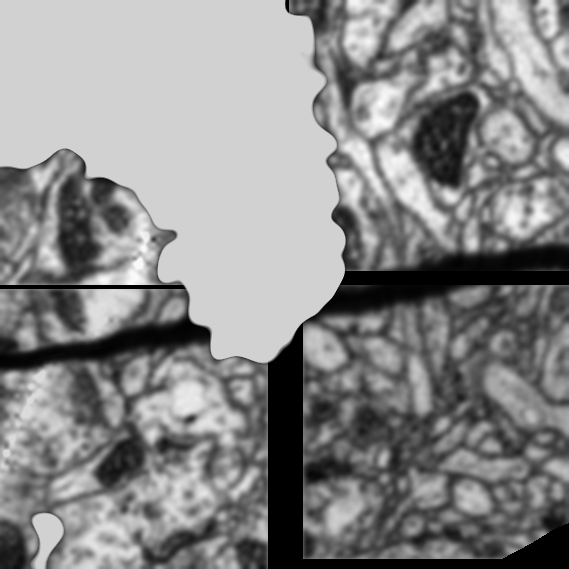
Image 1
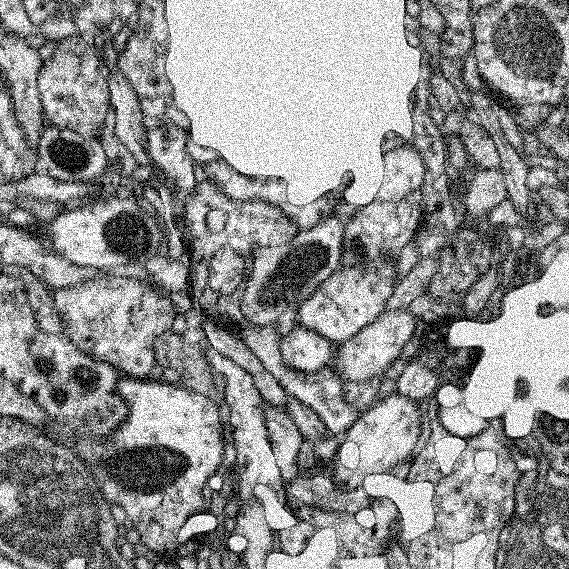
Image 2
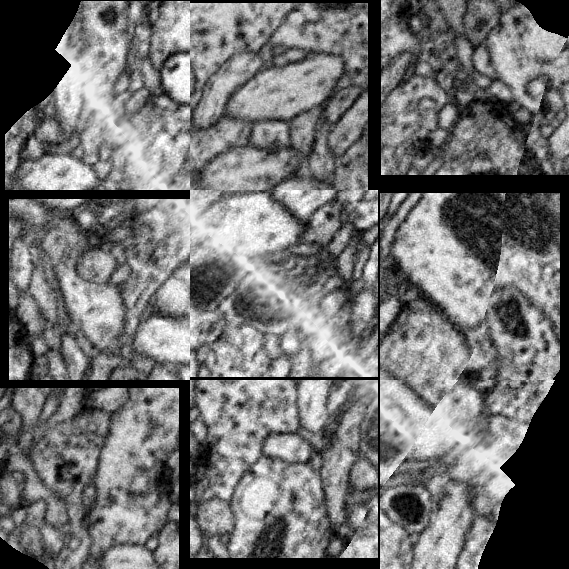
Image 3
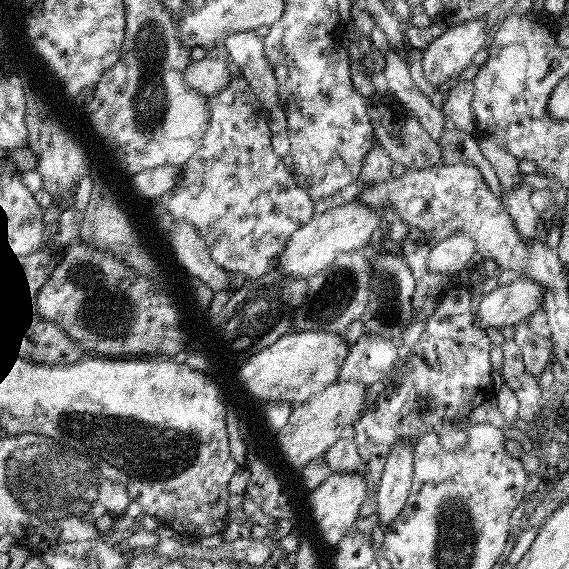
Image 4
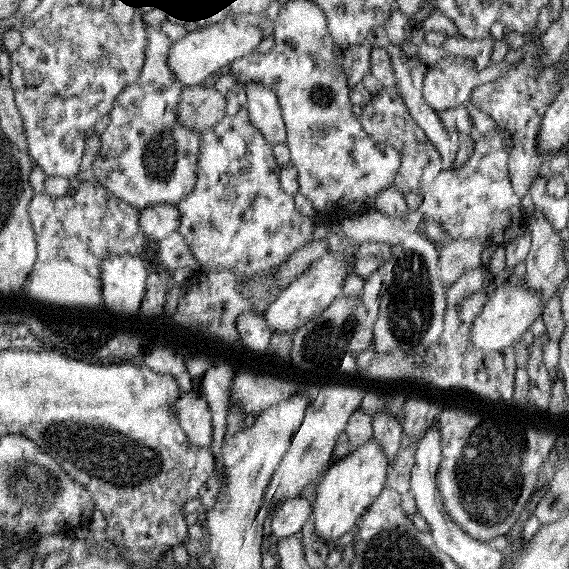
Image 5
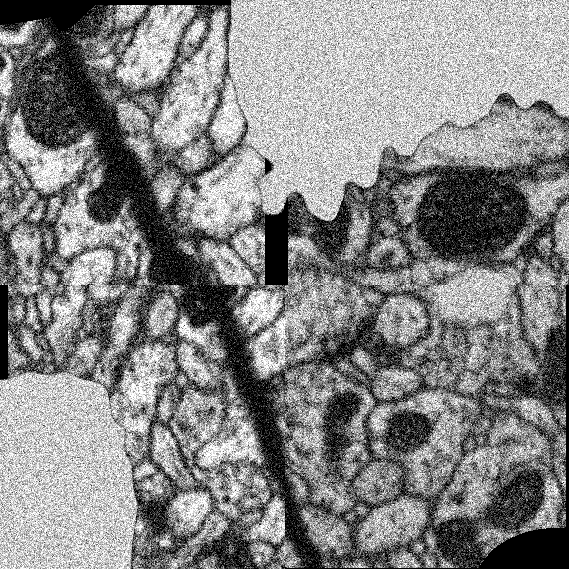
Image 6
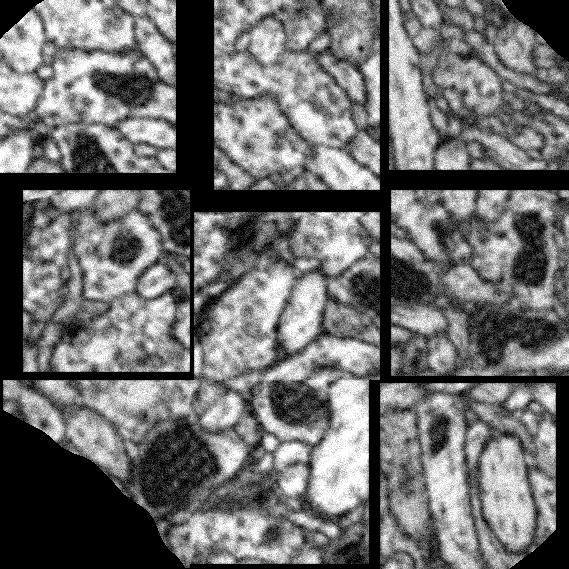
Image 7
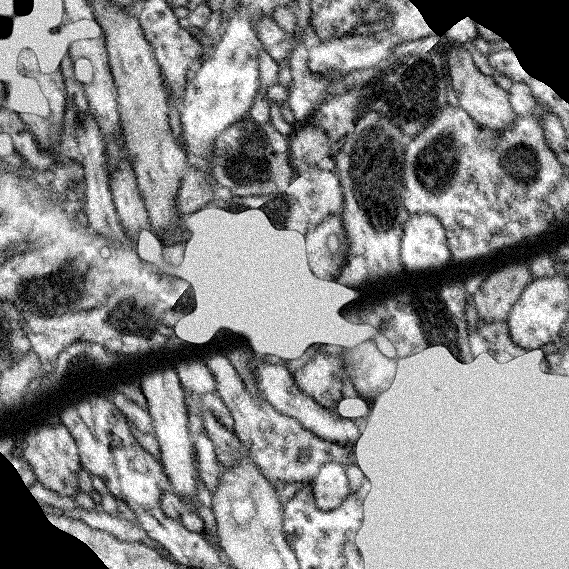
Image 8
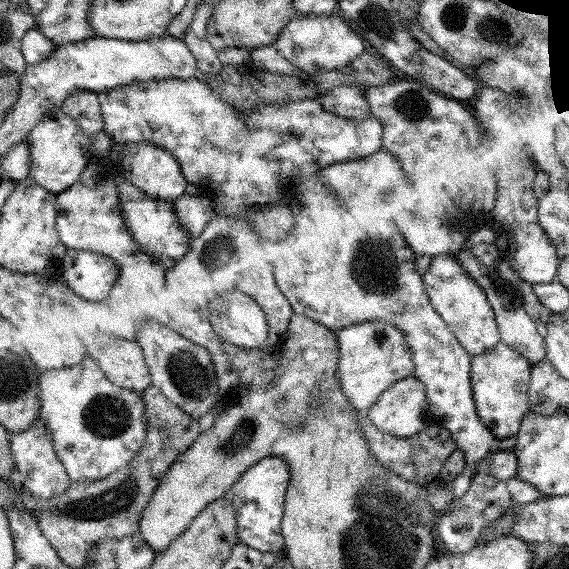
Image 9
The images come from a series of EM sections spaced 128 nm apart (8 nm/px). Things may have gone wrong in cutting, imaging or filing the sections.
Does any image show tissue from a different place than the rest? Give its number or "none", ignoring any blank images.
9

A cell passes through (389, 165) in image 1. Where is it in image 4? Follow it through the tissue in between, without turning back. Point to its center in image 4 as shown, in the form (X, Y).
(148, 186)

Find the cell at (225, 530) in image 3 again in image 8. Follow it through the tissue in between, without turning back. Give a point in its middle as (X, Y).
(496, 294)

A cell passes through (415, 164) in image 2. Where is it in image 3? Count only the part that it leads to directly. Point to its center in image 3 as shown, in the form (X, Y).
(188, 338)

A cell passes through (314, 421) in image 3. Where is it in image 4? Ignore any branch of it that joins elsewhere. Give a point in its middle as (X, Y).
(191, 257)

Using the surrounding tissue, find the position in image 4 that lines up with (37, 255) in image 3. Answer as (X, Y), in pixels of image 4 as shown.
(526, 214)

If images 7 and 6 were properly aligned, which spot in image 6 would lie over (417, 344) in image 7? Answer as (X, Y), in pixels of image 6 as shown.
(189, 193)

